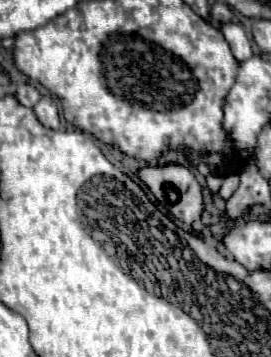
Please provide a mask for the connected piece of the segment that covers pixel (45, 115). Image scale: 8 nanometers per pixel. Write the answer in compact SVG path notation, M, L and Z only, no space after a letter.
M43 96L43 98L33 106L33 112L35 112L37 120L39 120L43 126L53 128L53 130L59 128L59 112L57 112L57 104L53 102L53 98Z

